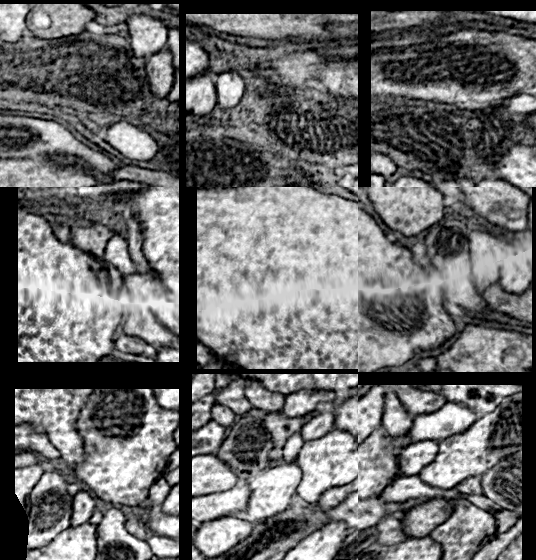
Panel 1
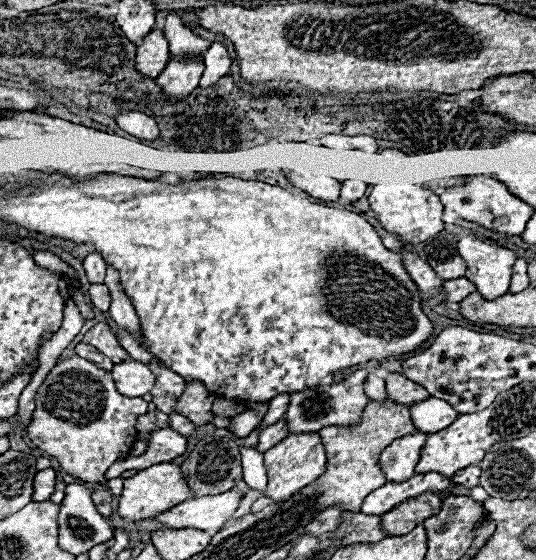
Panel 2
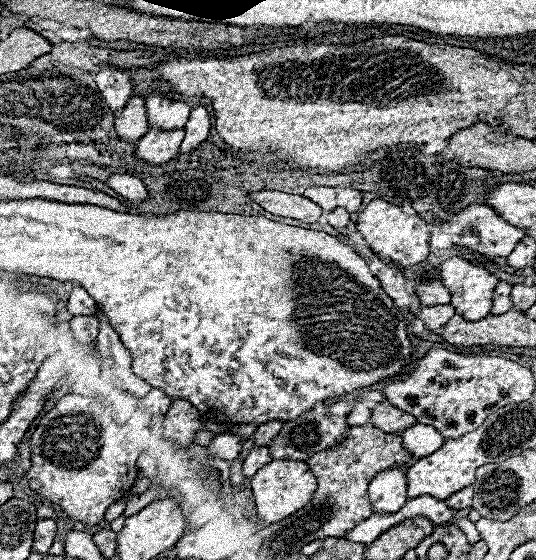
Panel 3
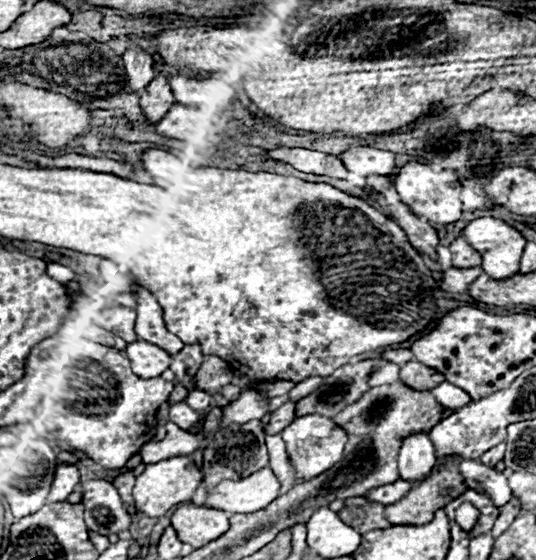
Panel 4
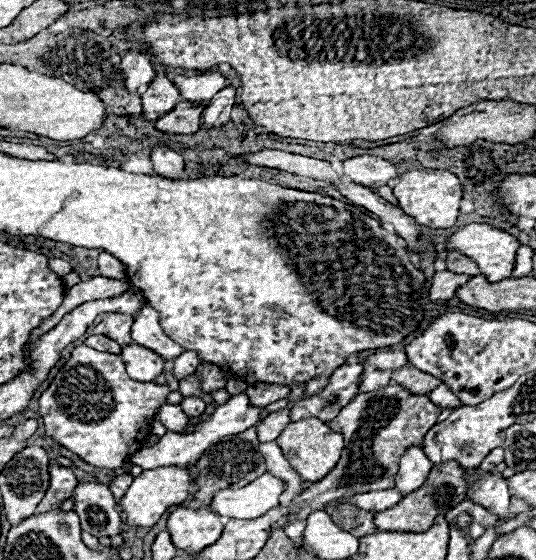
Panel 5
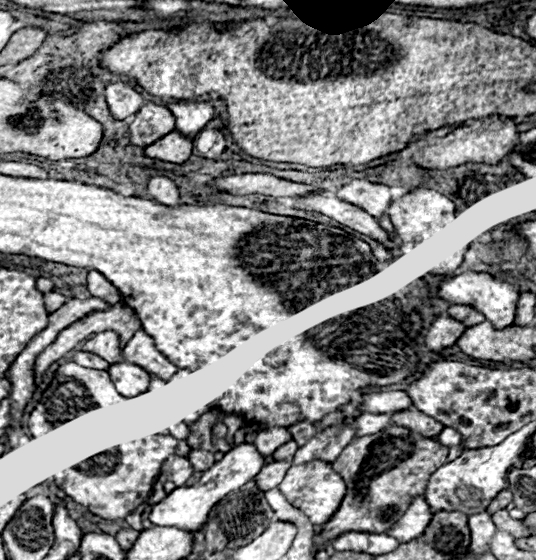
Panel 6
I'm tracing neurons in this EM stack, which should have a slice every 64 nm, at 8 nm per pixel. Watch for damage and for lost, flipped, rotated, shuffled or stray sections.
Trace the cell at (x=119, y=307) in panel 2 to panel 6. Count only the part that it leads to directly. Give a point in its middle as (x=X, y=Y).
(x=141, y=351)

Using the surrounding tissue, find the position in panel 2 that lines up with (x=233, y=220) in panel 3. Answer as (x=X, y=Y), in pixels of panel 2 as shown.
(x=248, y=186)

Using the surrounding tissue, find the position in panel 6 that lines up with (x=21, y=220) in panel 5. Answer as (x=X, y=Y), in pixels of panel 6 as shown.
(x=9, y=238)

